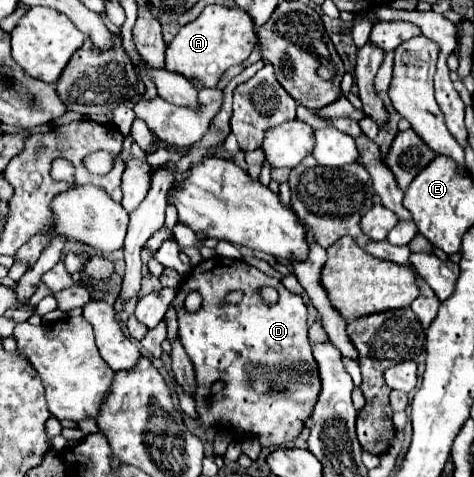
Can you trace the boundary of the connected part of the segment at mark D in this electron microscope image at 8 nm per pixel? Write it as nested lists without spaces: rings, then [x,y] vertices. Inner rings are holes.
[[[212,257],[198,263],[182,279],[172,307],[178,315],[180,343],[184,343],[186,353],[194,363],[198,381],[194,401],[200,423],[204,427],[232,429],[234,435],[256,435],[264,447],[278,447],[298,437],[320,393],[318,367],[314,367],[316,363],[306,335],[306,305],[302,297],[290,293],[282,281],[264,275],[244,261]],[[264,285],[278,289],[280,301],[276,305],[266,305],[258,297],[256,289]],[[190,291],[198,291],[204,299],[196,313],[184,311],[184,297]],[[232,291],[244,291],[238,305],[224,301]],[[282,377],[290,379],[282,387],[276,387],[274,379]],[[214,381],[224,385],[216,395],[210,393]]]

